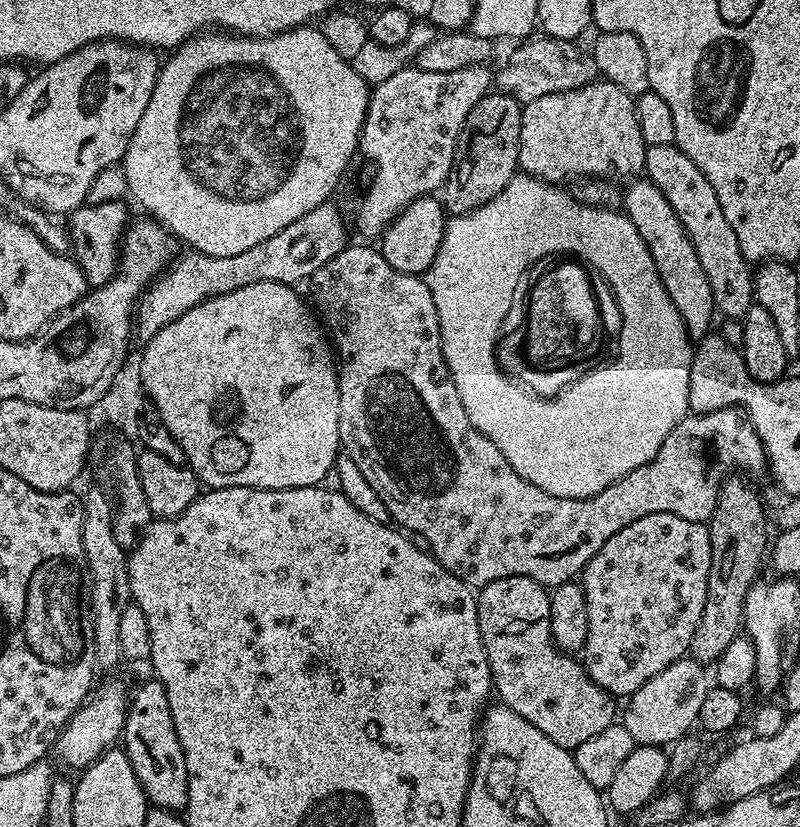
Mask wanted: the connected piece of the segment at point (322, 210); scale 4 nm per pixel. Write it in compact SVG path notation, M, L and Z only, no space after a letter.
M321 206L302 214L302 218L290 222L290 226L266 238L266 242L258 242L258 246L250 246L250 250L242 250L242 254L207 256L192 250L187 253L189 256L181 255L144 289L134 313L135 335L146 342L154 338L162 326L186 314L186 310L215 296L230 294L230 290L242 290L242 286L254 282L300 286L303 280L304 283L311 281L318 266L326 266L326 262L346 246L344 220L338 209L328 207Z

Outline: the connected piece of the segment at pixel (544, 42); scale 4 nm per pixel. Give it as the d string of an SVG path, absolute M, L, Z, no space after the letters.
M538 34L521 41L506 60L506 64L494 76L495 87L512 96L521 105L546 94L562 93L578 89L597 79L597 63L589 49L578 47L575 41L560 40Z

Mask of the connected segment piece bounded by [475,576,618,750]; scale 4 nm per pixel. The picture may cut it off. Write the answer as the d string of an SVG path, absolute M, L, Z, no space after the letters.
M511 576L498 578L484 585L475 593L478 610L480 637L486 650L486 658L492 675L492 686L499 703L504 704L514 714L526 718L530 726L542 730L550 742L574 750L590 738L595 738L601 730L606 730L618 716L617 701L602 686L598 686L588 677L587 667L575 655L562 652L552 641L550 630L549 589L543 584L534 582L534 578Z

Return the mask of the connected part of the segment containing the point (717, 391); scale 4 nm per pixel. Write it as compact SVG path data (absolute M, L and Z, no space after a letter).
M710 332L697 341L692 353L688 395L688 408L693 415L732 407L744 408L748 405L748 393L754 391L758 385L746 370L743 353L729 346L719 333Z

